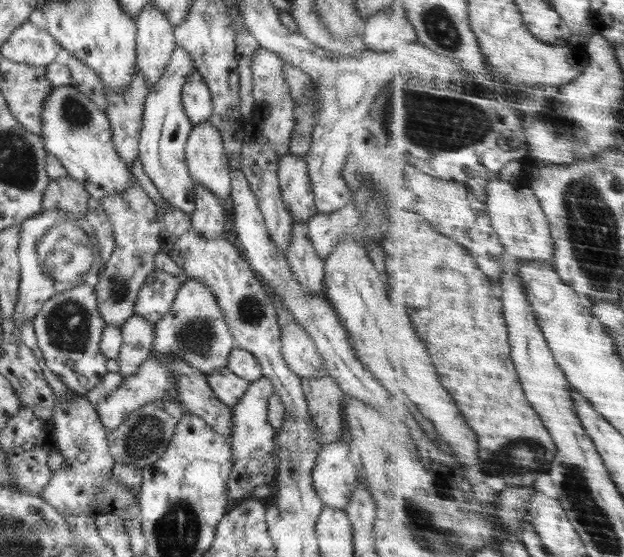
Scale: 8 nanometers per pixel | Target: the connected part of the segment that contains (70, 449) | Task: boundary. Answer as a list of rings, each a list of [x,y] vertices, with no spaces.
[[[67,390],[68,394],[57,396],[56,407],[53,411],[53,418],[56,428],[56,448],[63,455],[64,467],[56,470],[51,475],[51,480],[46,484],[43,491],[40,492],[41,498],[46,500],[53,508],[56,508],[61,515],[85,516],[87,513],[93,513],[96,508],[96,494],[104,486],[106,480],[110,478],[112,466],[116,463],[111,456],[105,427],[99,420],[95,405],[89,402],[85,394],[77,394],[74,390]]]

